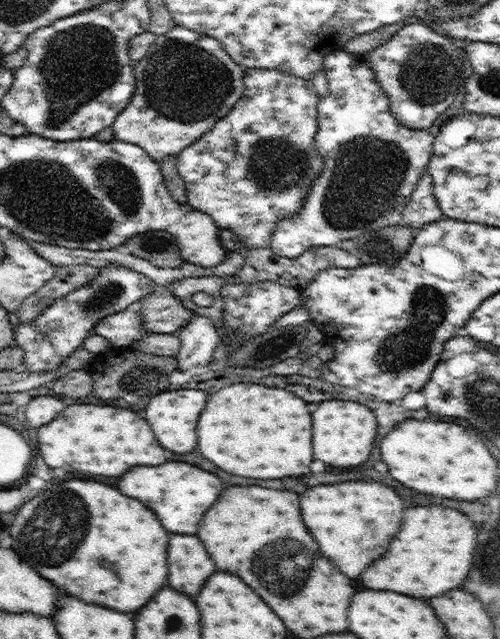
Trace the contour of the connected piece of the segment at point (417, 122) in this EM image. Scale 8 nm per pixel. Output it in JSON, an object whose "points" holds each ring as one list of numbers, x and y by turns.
{"points":[[426,20,424,24,408,24,398,30,385,44,378,44,367,54,370,66,375,70,375,79,389,98,389,107,400,124,408,128,430,130,432,123,448,108,463,88,465,71,462,59,463,48,458,48,449,36,444,35]]}

